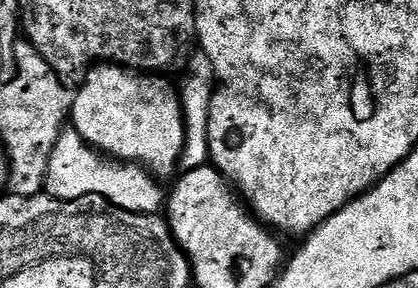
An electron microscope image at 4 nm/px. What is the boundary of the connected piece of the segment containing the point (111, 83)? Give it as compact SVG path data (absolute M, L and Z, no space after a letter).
M94 65L84 72L83 78L80 80L81 88L75 91L73 95L73 106L71 108L71 127L72 130L79 133L79 137L83 137L83 141L89 144L95 151L100 151L102 155L116 159L123 163L136 163L145 168L146 171L154 176L169 175L173 170L178 170L181 162L181 155L185 151L185 116L181 113L181 100L178 92L171 84L165 80L165 77L158 77L153 73L138 73L132 69L126 69L116 65Z

